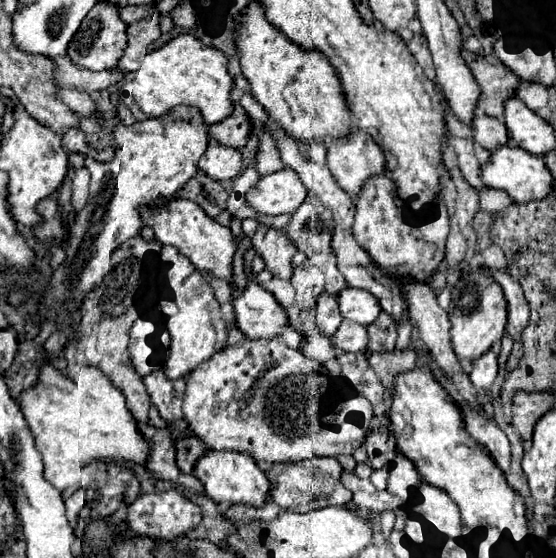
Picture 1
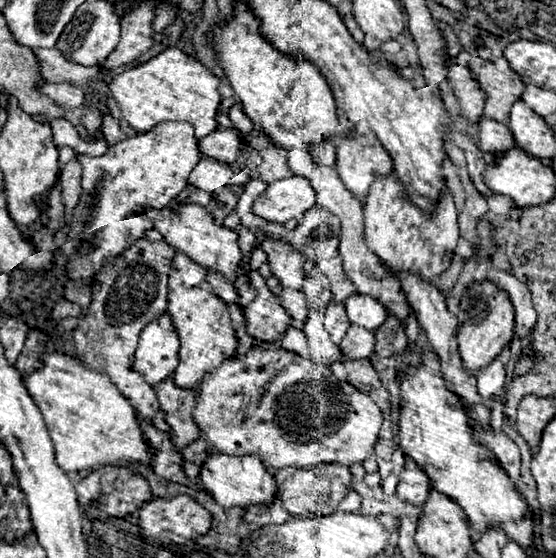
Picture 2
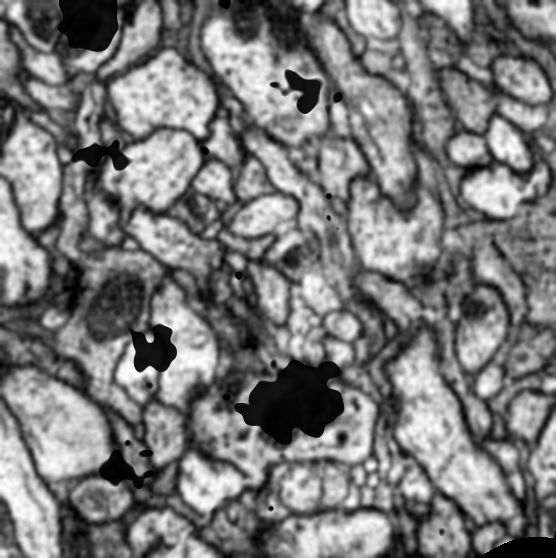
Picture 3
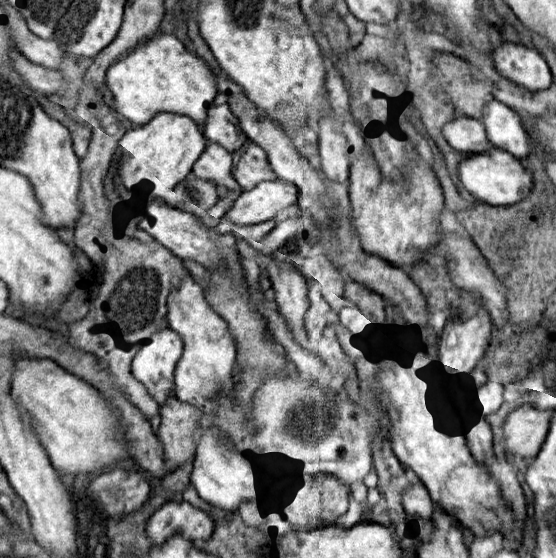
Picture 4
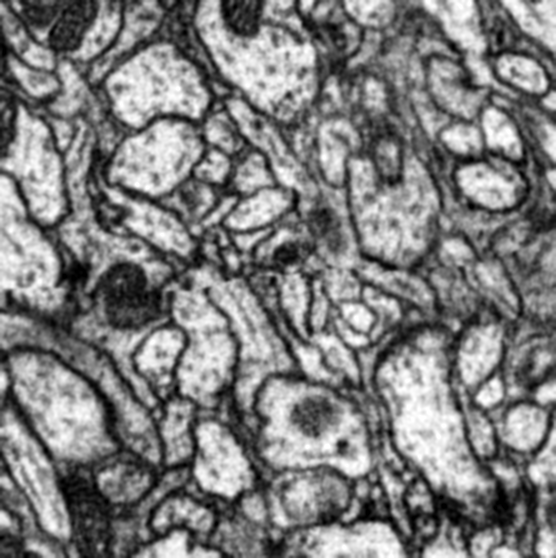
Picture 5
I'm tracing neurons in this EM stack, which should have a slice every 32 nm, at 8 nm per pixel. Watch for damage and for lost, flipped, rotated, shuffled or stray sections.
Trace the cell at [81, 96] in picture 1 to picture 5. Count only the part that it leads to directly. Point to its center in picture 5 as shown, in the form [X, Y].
[40, 85]

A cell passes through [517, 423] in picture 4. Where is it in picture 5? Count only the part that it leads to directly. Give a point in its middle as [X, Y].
[526, 426]

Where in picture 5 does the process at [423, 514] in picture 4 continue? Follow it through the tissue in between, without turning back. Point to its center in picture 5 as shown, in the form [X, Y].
[419, 499]

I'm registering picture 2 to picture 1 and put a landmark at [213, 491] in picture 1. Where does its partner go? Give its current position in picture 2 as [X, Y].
[221, 496]

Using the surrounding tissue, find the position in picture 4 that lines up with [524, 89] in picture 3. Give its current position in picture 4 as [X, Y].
[524, 75]

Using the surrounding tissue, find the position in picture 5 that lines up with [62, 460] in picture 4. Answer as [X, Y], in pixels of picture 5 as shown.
[63, 455]

